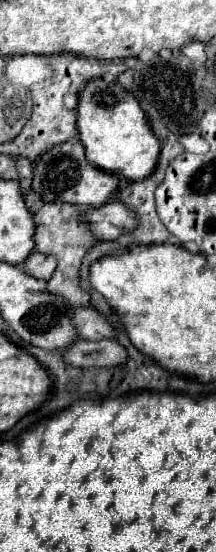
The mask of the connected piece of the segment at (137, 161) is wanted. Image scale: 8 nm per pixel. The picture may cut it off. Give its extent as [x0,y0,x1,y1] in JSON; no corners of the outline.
[76,78,160,182]

